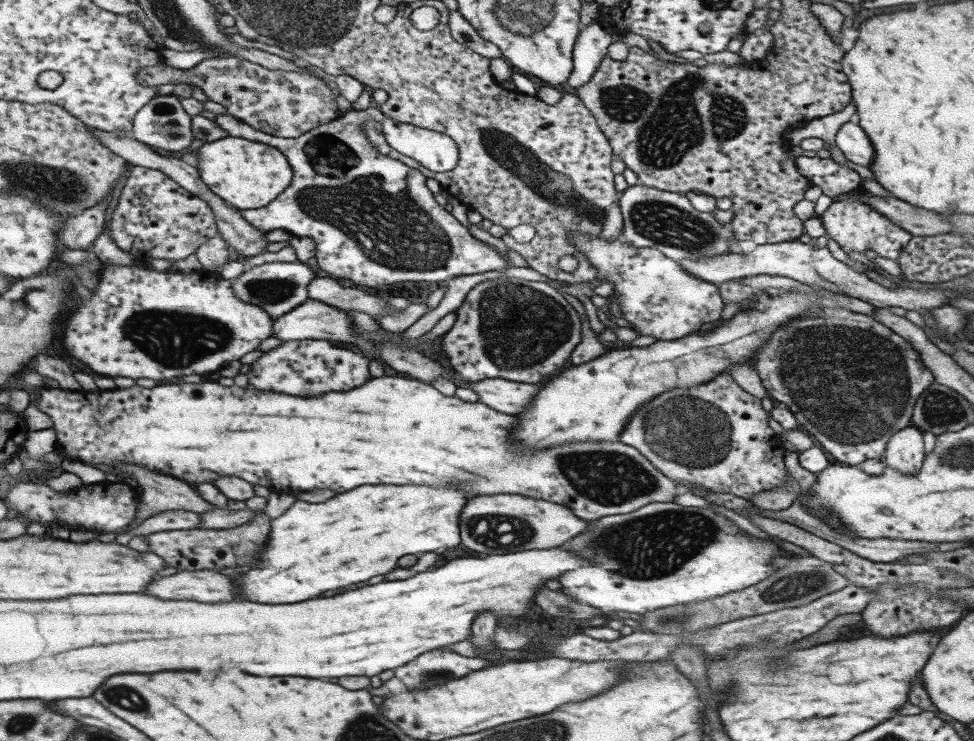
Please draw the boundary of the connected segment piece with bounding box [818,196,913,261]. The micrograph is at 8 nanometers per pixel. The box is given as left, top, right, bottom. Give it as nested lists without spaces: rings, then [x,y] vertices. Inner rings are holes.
[[[841,196],[835,198],[828,209],[818,217],[827,230],[828,237],[836,240],[840,248],[846,253],[874,250],[882,258],[890,258],[890,260],[897,261],[898,256],[908,246],[913,236],[910,232],[902,230],[900,226],[892,224],[886,216],[882,216],[876,210],[872,210],[868,204],[860,202],[855,197]]]

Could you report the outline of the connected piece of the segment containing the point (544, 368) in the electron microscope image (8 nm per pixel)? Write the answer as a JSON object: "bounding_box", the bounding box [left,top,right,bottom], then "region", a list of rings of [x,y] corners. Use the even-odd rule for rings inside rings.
{"bounding_box":[441,276,582,385],"region":[[[500,276],[474,286],[460,308],[455,309],[456,321],[441,339],[450,368],[462,383],[480,383],[487,379],[503,379],[538,385],[551,380],[558,370],[570,366],[570,354],[582,342],[582,320],[574,306],[548,283],[530,282]]]}

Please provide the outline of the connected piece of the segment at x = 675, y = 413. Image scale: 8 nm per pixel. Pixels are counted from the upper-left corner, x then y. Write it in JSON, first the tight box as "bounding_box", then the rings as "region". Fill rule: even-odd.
{"bounding_box":[618,371,786,499],"region":[[[726,371],[716,373],[711,380],[695,388],[672,388],[652,402],[644,403],[636,410],[636,416],[628,420],[618,435],[618,441],[636,448],[679,487],[688,488],[690,484],[698,484],[708,492],[722,492],[748,499],[786,484],[785,446],[770,427],[761,400],[740,388]]]}

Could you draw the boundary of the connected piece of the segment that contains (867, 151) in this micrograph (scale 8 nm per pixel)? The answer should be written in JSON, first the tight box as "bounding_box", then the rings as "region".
{"bounding_box":[835,121,874,167],"region":[[[848,121],[838,129],[835,137],[836,146],[844,153],[846,159],[860,166],[872,167],[874,146],[859,124]]]}

